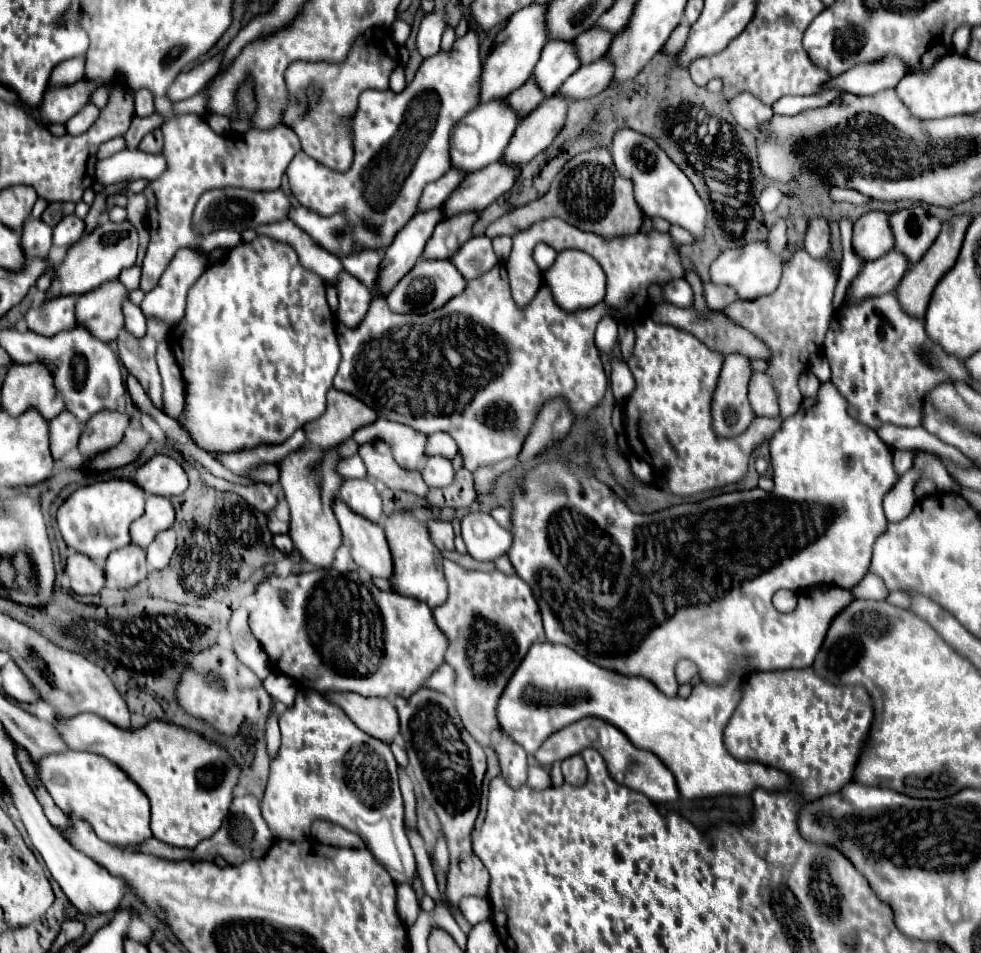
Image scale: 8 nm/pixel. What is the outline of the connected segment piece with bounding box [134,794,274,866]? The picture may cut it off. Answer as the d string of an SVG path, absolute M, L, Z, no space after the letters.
M246 794L246 796L240 796L240 798L234 798L232 802L232 808L228 812L228 816L224 818L224 824L220 826L220 830L208 838L208 840L202 840L194 850L186 850L186 848L172 848L168 844L162 844L158 840L146 840L144 844L140 844L140 848L134 848L136 852L142 852L142 854L152 854L152 856L160 856L164 860L208 860L208 862L214 862L216 856L222 856L230 866L238 866L242 864L244 860L250 860L250 858L260 858L260 856L266 856L268 848L272 846L274 838L264 822L264 818L260 816L260 802Z

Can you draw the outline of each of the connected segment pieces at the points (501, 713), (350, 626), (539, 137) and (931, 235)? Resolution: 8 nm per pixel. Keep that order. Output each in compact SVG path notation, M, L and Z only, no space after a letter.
M542 642L532 644L526 658L510 678L498 700L498 722L502 730L534 754L540 744L556 730L586 716L600 718L622 730L636 748L654 752L674 774L680 796L704 798L718 794L750 794L756 786L766 790L784 790L788 776L758 762L740 762L732 758L722 742L728 710L740 700L740 676L724 686L696 684L688 700L668 698L644 678L628 678L588 662L568 646Z
M334 568L286 578L274 574L264 578L256 586L256 606L250 610L248 626L268 654L274 672L282 672L298 686L314 688L320 694L356 692L366 698L408 698L444 662L448 644L428 604L394 592L382 592L370 582L370 576L358 576L358 572L342 574Z
M560 96L546 98L536 110L522 118L504 152L504 160L510 164L526 164L538 152L548 148L548 144L564 126L566 110L568 100L560 100Z
M922 206L898 210L890 216L890 224L896 238L896 250L904 252L912 264L916 264L924 252L932 246L940 234L942 222L928 214Z

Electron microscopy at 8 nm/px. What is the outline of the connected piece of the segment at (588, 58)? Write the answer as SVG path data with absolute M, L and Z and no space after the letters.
M590 28L588 32L580 34L574 40L574 44L576 44L582 64L590 64L590 62L596 62L598 58L602 58L612 44L612 36L614 36L612 32L604 32L602 28Z

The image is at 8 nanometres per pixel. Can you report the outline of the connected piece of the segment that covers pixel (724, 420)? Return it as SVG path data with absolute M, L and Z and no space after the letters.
M730 354L726 356L720 380L718 380L718 388L714 392L714 402L712 402L712 416L714 416L714 430L718 436L740 436L750 422L754 420L754 412L752 406L748 402L748 384L750 384L750 376L752 376L752 368L750 368L750 360L742 354Z

